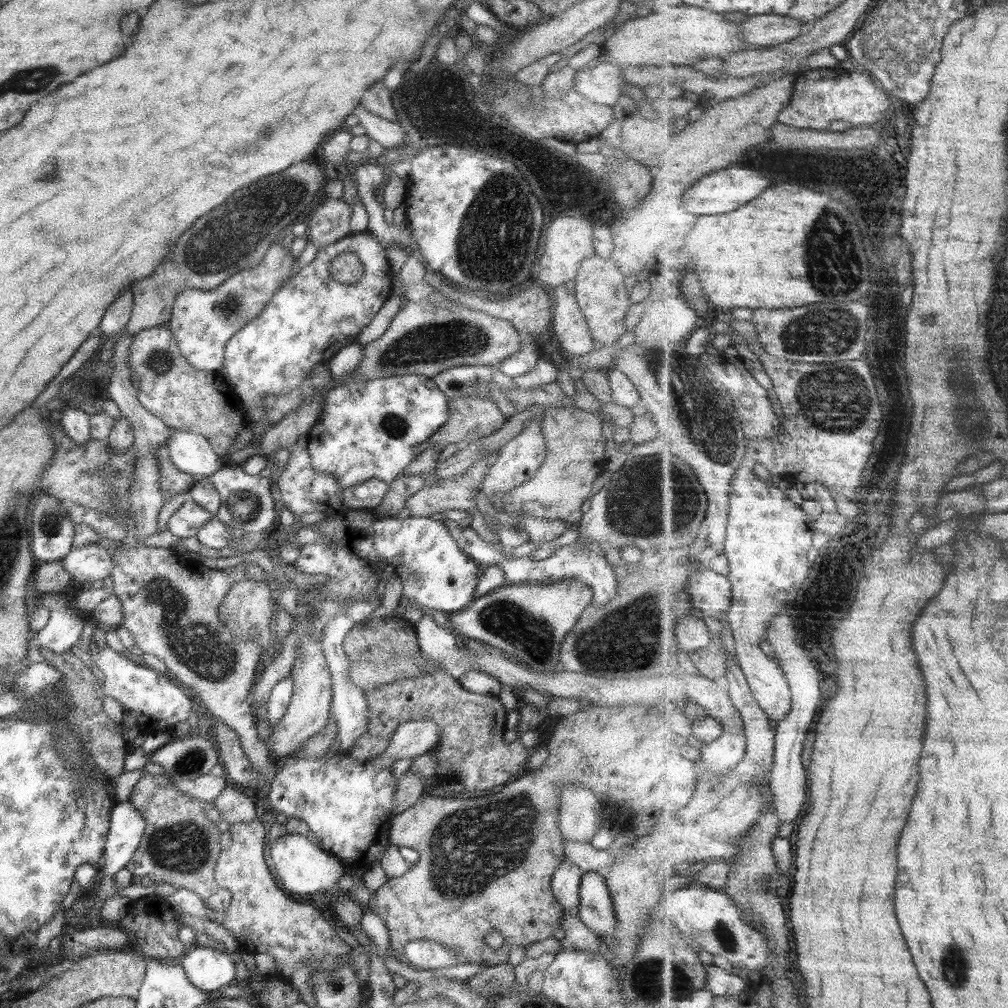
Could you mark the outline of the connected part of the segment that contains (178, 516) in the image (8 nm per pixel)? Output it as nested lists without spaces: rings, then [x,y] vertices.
[[[186,499],[168,518],[166,527],[177,538],[190,538],[212,517],[209,511],[195,504],[195,501]]]

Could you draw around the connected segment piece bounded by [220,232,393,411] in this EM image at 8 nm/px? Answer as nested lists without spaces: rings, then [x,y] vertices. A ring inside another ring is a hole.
[[[353,232],[336,243],[319,247],[315,258],[285,281],[261,312],[234,332],[225,343],[220,375],[231,386],[245,410],[262,407],[262,400],[266,396],[279,396],[291,392],[315,367],[327,365],[340,348],[353,343],[359,331],[371,322],[383,302],[390,298],[391,279],[393,272],[385,258],[383,246],[367,232]],[[343,253],[355,254],[362,266],[361,278],[349,286],[339,284],[329,276],[329,263]]]

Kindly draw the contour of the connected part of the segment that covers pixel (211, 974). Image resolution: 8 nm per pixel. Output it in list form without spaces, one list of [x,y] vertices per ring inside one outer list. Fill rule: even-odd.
[[[208,946],[186,951],[178,960],[187,981],[203,992],[233,984],[235,963],[227,952]]]

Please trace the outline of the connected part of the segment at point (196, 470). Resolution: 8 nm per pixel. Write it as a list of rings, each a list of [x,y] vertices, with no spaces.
[[[174,430],[163,445],[167,447],[167,456],[171,464],[174,464],[175,468],[178,468],[181,472],[191,475],[195,480],[203,476],[208,477],[226,464],[223,458],[220,458],[210,447],[205,437],[199,434]]]

